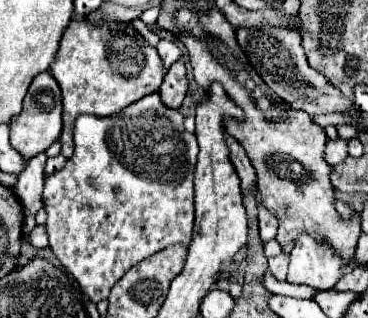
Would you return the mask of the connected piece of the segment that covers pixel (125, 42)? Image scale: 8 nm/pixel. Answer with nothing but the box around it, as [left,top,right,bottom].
[50,20,164,158]

